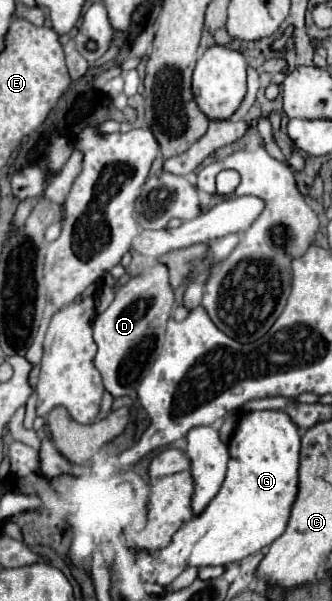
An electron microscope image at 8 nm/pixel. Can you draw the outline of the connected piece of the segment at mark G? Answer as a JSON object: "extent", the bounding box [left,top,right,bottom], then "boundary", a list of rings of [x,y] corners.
{"extent":[140,411,300,585],"boundary":[[[252,411],[252,413],[244,413],[242,419],[238,421],[238,427],[234,431],[234,437],[230,439],[228,443],[228,449],[230,449],[230,459],[228,459],[228,473],[226,473],[226,479],[218,491],[218,495],[206,505],[206,509],[200,513],[200,515],[194,515],[190,521],[186,521],[172,537],[172,541],[158,549],[158,551],[148,551],[148,549],[142,549],[142,561],[144,565],[140,567],[142,575],[158,585],[168,585],[172,583],[186,567],[206,567],[206,565],[230,565],[230,563],[236,563],[240,559],[244,559],[246,555],[252,555],[252,553],[258,553],[262,547],[268,547],[272,541],[276,541],[284,529],[286,529],[286,521],[290,517],[290,505],[294,503],[294,493],[298,493],[298,457],[300,457],[300,433],[298,433],[298,427],[292,423],[292,419],[282,413],[282,411]]]}

